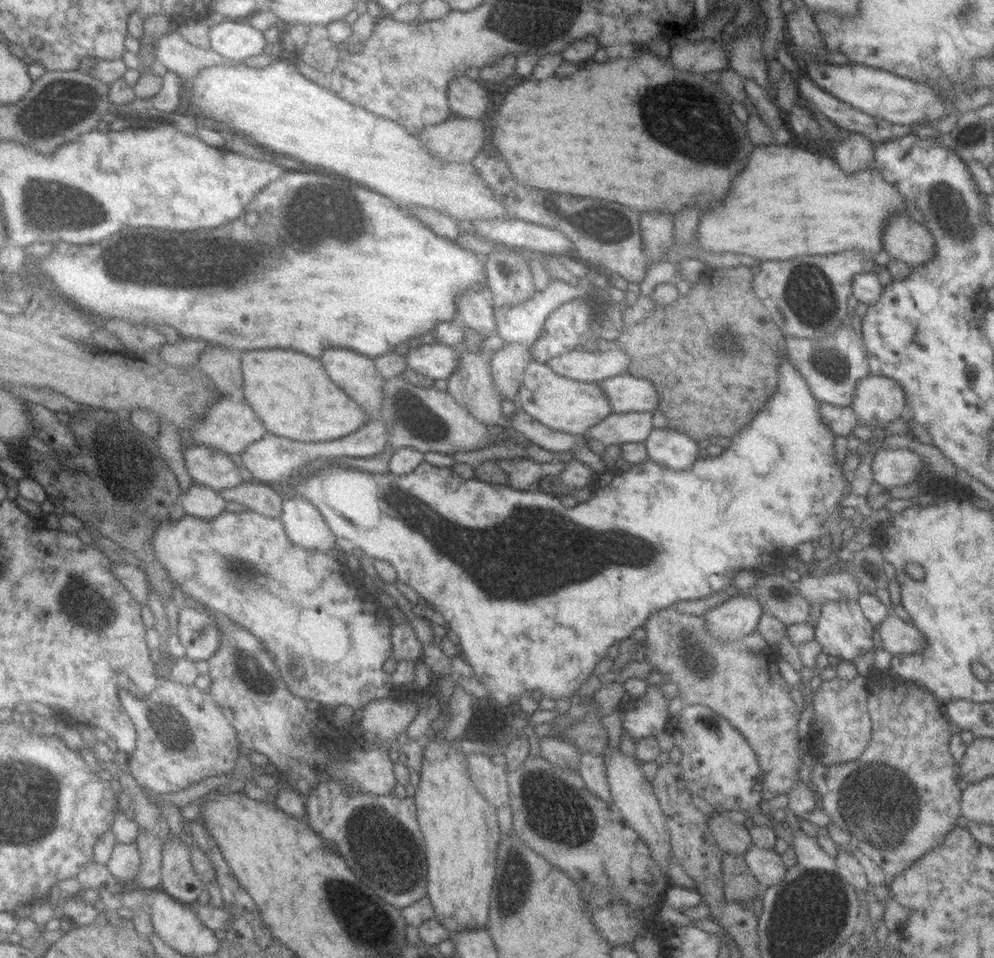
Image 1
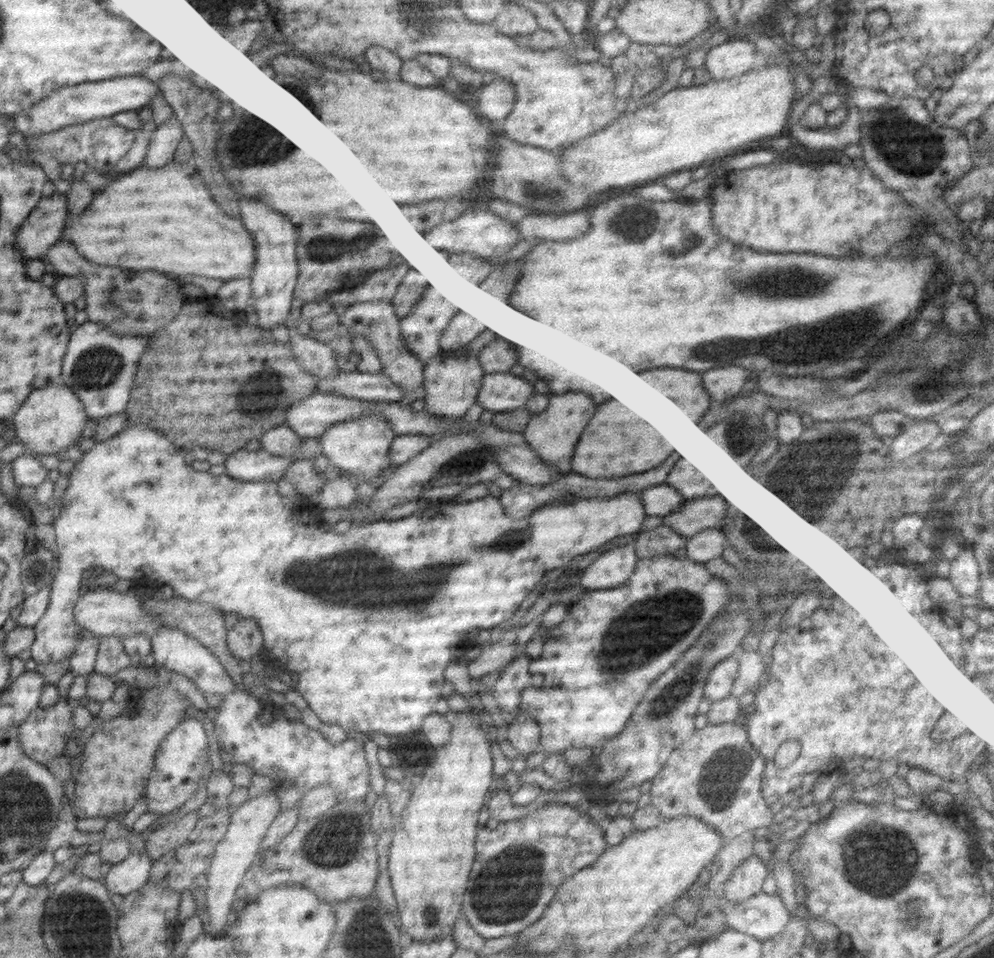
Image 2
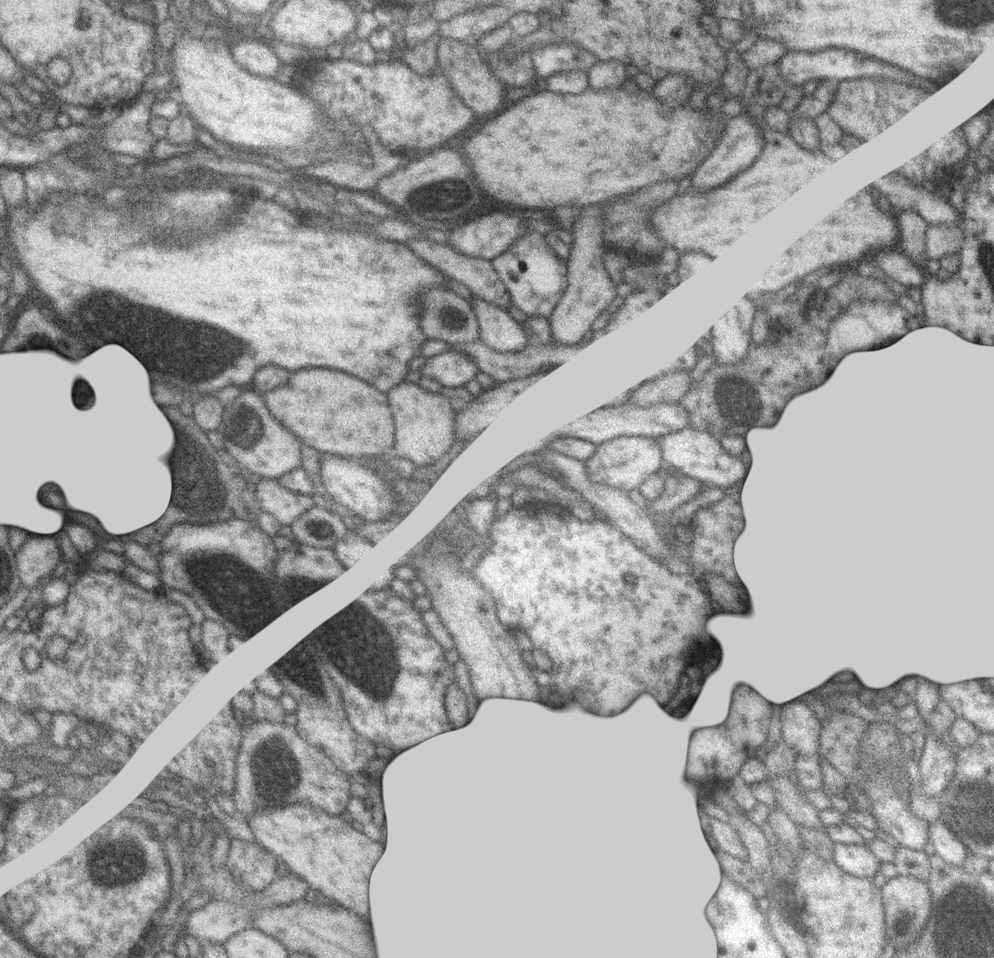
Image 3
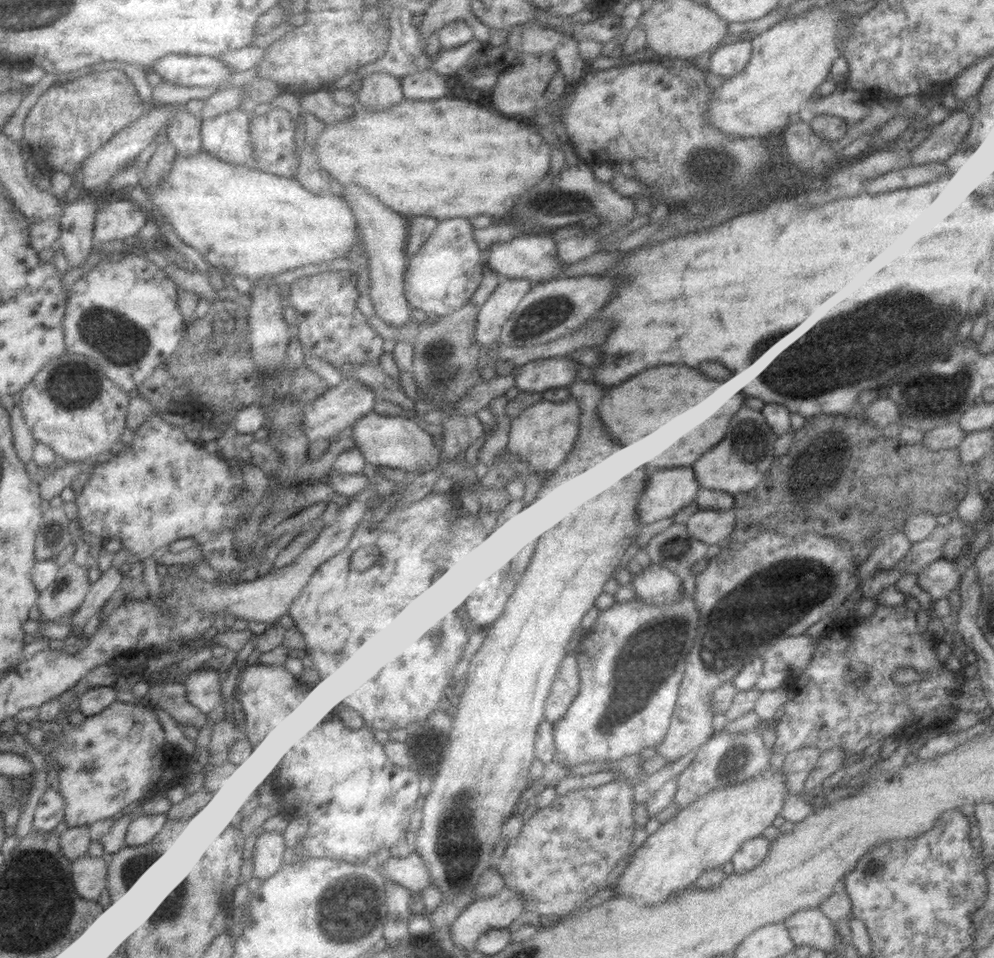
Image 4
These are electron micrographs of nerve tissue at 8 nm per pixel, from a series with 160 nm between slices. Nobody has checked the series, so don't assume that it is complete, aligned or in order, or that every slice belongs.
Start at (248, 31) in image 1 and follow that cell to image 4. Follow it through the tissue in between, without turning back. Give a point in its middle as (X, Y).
(730, 59)

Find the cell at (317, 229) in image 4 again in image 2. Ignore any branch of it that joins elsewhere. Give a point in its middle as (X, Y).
(162, 219)

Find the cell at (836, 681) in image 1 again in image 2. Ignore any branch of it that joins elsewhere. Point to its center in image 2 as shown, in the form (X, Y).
(42, 737)

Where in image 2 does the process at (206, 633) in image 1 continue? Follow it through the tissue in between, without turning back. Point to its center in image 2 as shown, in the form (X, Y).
(716, 685)

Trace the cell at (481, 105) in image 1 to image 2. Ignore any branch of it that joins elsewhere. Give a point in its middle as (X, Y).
(497, 100)

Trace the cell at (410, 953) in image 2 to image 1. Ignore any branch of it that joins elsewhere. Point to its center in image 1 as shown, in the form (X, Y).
(474, 949)

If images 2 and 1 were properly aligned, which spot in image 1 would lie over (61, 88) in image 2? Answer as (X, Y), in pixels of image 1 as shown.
(870, 73)

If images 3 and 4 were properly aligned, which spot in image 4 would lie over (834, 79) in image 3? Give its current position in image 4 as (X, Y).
(134, 76)

